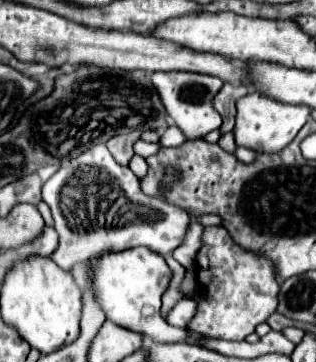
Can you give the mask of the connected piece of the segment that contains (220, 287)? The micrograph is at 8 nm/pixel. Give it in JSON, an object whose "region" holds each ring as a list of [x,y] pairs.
{"region":[[[205,227],[201,235],[201,249],[197,253],[197,279],[199,285],[205,291],[205,299],[197,303],[197,311],[193,319],[189,321],[187,329],[201,333],[205,337],[217,337],[217,339],[231,339],[231,341],[243,341],[247,335],[255,331],[259,323],[265,323],[269,315],[277,307],[277,293],[279,293],[279,283],[275,281],[273,265],[259,257],[253,255],[239,245],[233,243],[229,233],[223,227]]]}

